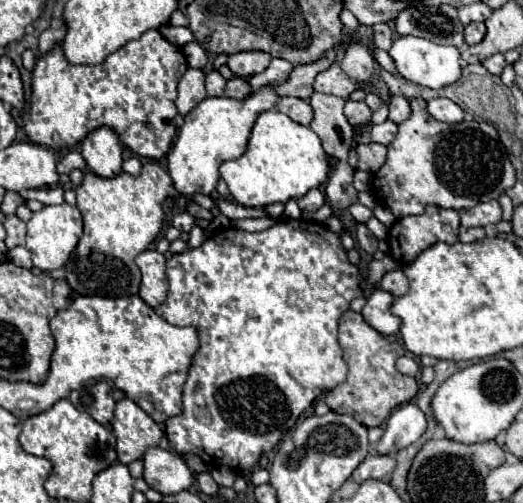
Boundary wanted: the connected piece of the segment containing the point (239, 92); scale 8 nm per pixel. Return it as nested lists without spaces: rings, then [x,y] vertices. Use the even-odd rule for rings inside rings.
[[[233,77],[227,81],[227,87],[225,87],[225,97],[229,99],[245,99],[251,95],[251,87],[245,79],[241,77]]]

